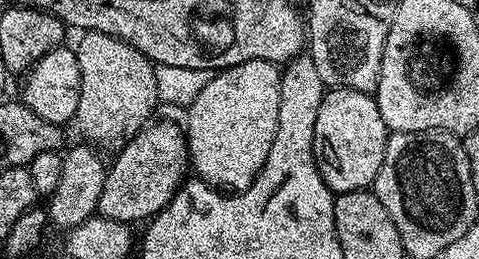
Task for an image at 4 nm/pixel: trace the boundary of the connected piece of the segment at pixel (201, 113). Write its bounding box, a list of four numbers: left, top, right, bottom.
[183,60,282,194]

